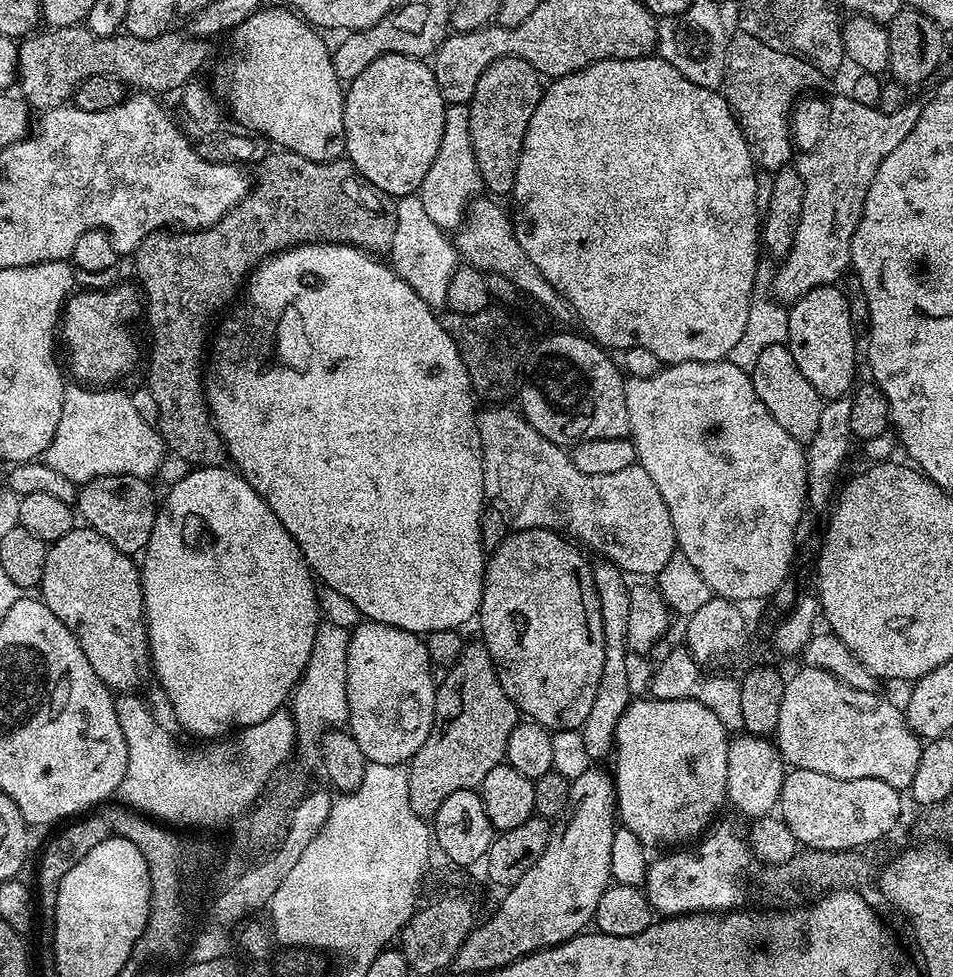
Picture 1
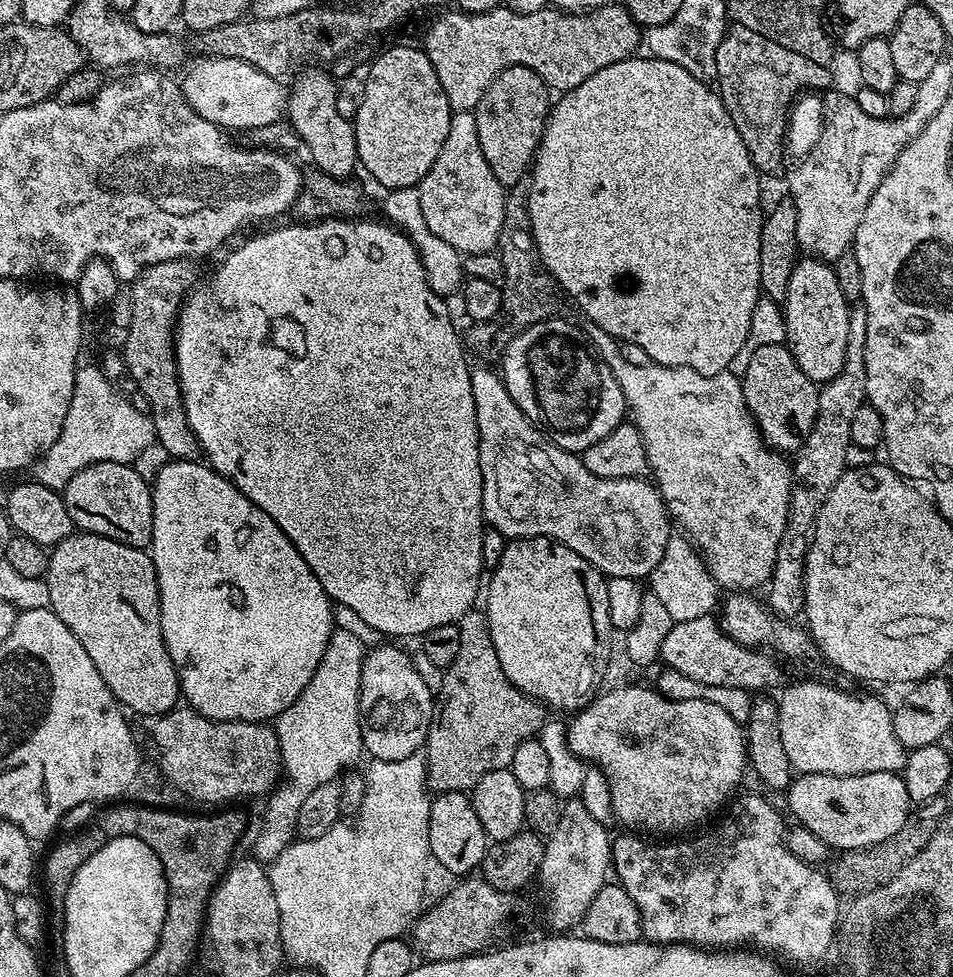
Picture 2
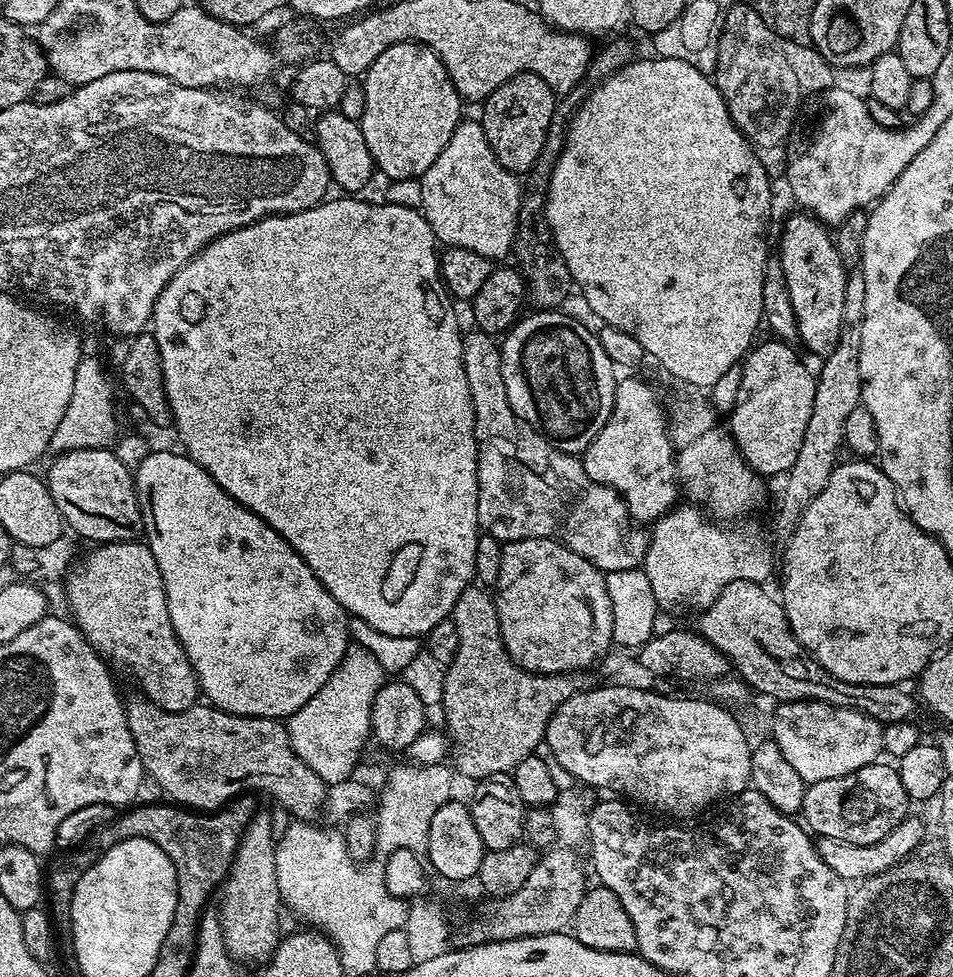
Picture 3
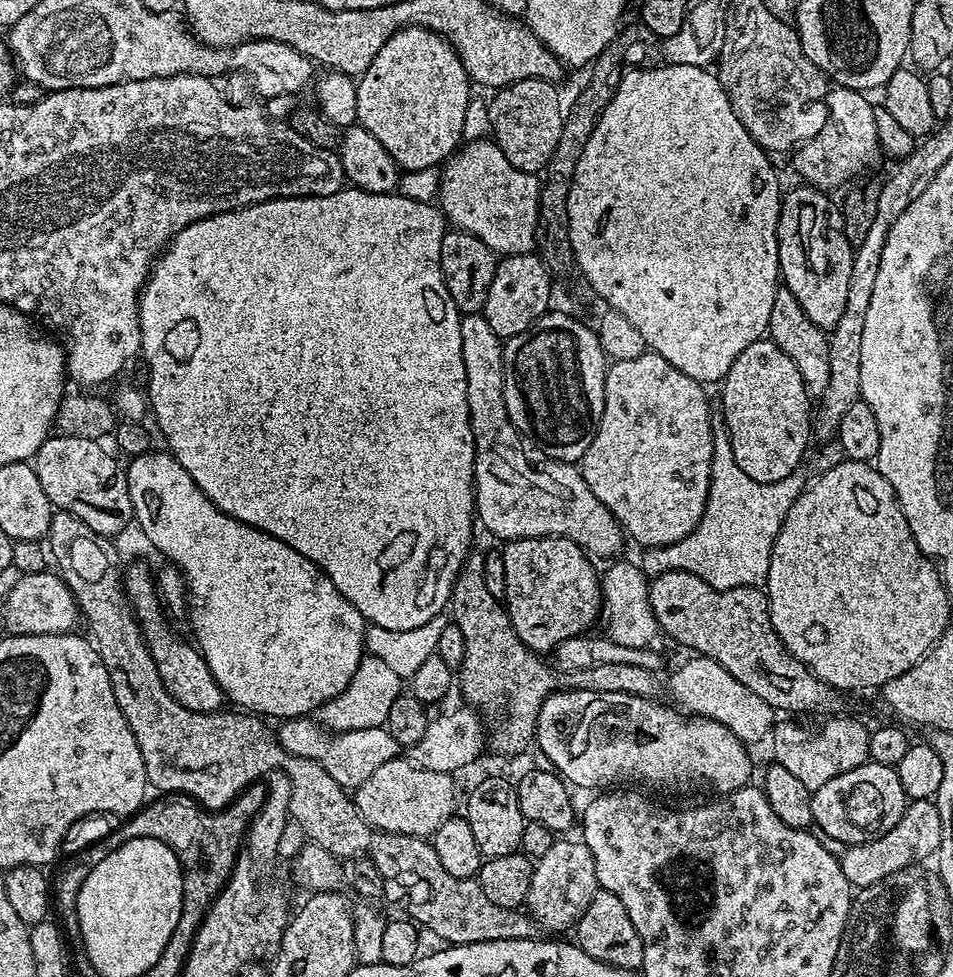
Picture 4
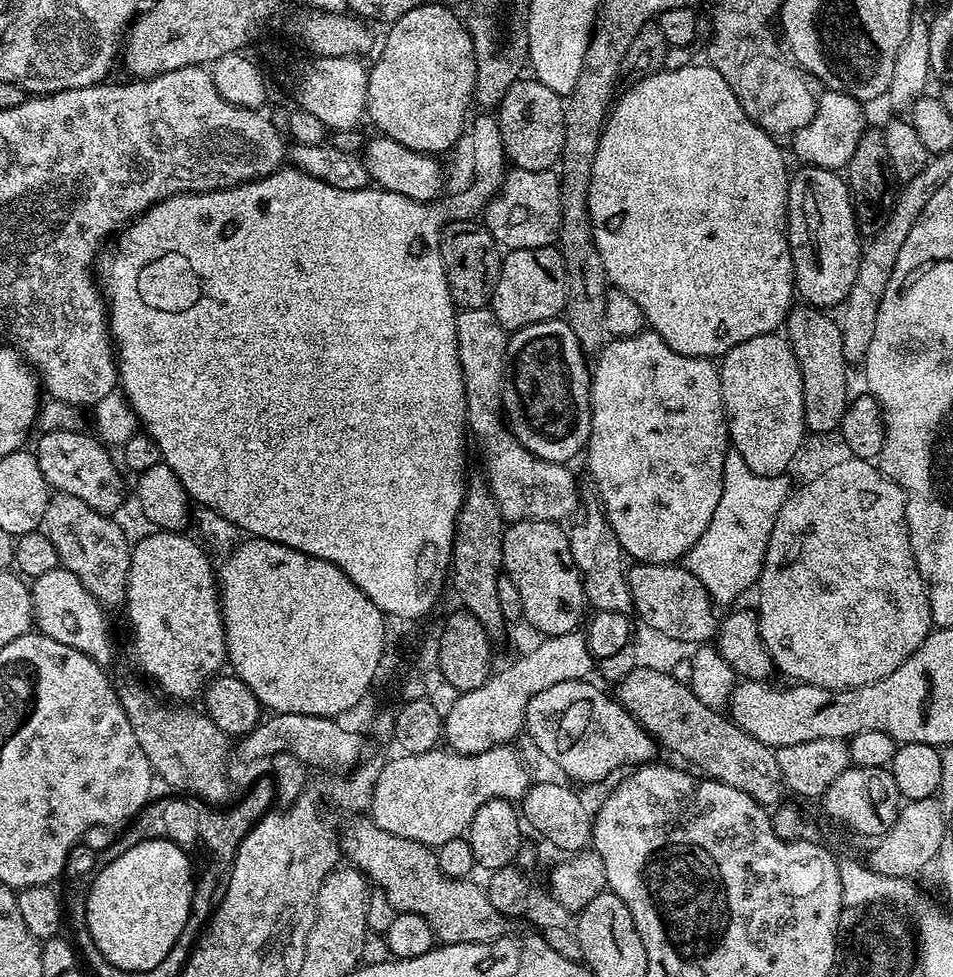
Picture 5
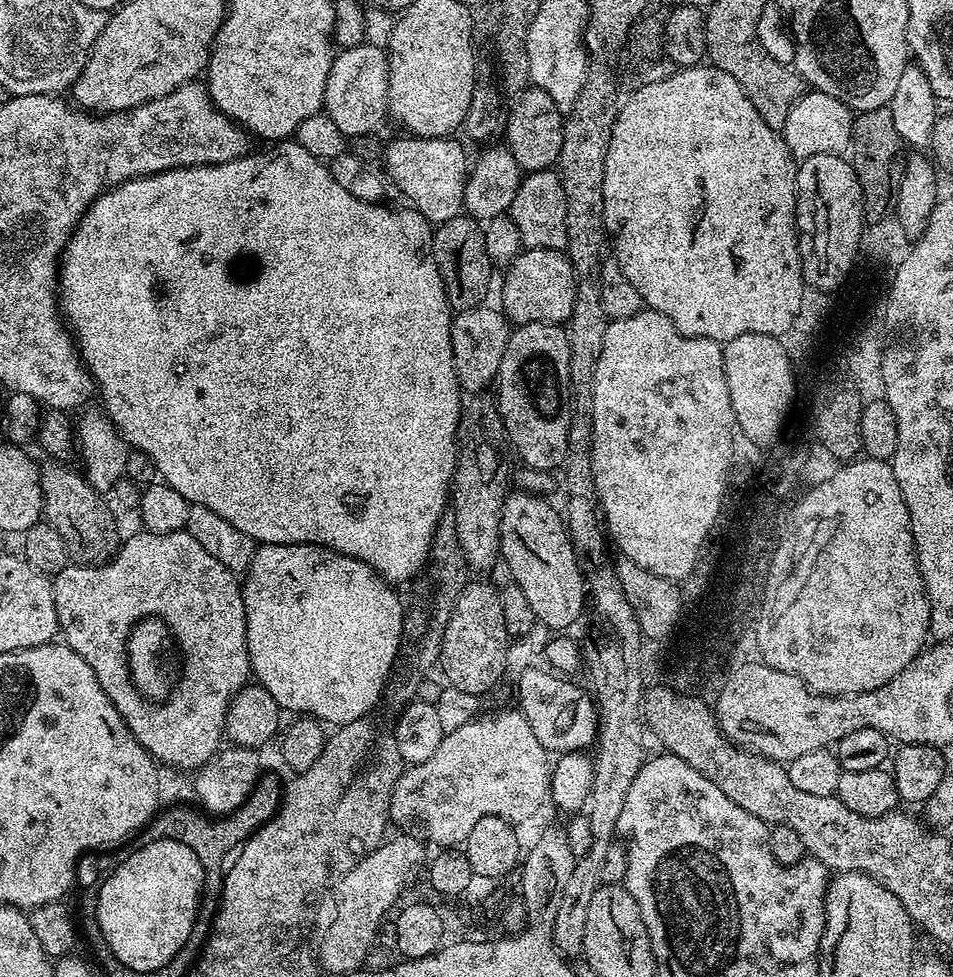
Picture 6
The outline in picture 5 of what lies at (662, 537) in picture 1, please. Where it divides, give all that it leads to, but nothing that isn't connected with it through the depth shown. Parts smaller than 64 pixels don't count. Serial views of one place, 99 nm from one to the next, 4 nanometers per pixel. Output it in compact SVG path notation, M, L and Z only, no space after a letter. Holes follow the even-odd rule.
M491 307L460 310L456 313L458 358L466 390L467 427L476 435L484 455L486 483L498 510L505 521L564 519L577 511L580 503L578 480L572 477L571 467L546 462L518 442L502 415L504 378L508 358L509 333L498 322Z

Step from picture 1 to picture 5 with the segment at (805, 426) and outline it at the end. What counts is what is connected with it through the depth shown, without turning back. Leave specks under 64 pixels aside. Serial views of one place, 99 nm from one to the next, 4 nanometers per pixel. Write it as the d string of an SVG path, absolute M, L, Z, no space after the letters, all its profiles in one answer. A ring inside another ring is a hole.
M767 332L758 338L750 338L738 346L734 346L724 355L719 361L718 371L720 373L720 389L722 390L722 398L724 399L724 417L728 419L728 439L731 447L742 456L743 461L746 462L746 465L754 474L768 477L785 475L792 467L792 460L796 455L800 454L800 447L806 437L804 411L802 410L802 374L787 339L776 332Z

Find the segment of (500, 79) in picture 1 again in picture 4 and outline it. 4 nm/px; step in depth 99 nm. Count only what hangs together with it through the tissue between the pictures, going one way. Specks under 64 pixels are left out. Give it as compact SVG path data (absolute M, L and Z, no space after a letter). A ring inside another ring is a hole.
M530 78L529 80L519 80L513 84L508 84L505 88L495 89L492 101L488 104L488 120L492 123L491 135L494 137L502 154L509 159L512 166L520 171L540 174L547 169L552 161L554 146L558 146L558 138L562 138L564 129L564 117L566 115L565 105L560 105L560 92L555 83L550 80L539 80Z

